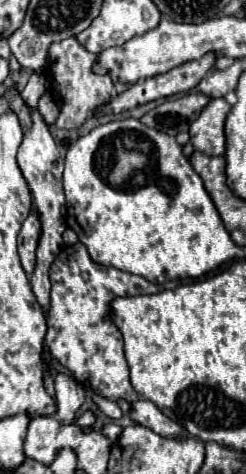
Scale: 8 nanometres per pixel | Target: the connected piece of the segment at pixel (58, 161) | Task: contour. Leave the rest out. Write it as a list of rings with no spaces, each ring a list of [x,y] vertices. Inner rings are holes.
[[[33,71],[31,77],[29,77],[29,83],[21,91],[23,101],[29,105],[33,125],[23,135],[23,143],[19,147],[17,161],[19,161],[19,167],[21,167],[21,171],[23,171],[23,175],[29,183],[29,189],[31,189],[31,195],[33,195],[33,205],[39,211],[41,225],[43,225],[43,233],[41,233],[39,247],[37,247],[37,265],[35,265],[35,271],[31,275],[31,287],[33,287],[33,293],[35,293],[37,303],[41,305],[43,313],[47,313],[47,309],[49,309],[49,287],[51,287],[49,285],[49,265],[53,263],[53,257],[57,257],[57,253],[61,251],[61,243],[63,243],[61,235],[65,231],[65,195],[63,195],[63,181],[61,181],[63,159],[61,159],[59,149],[57,149],[57,145],[55,145],[55,141],[49,133],[47,123],[43,121],[43,117],[37,111],[37,101],[45,93],[43,83],[45,83],[43,73]]]

